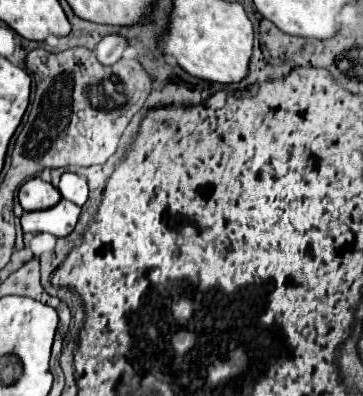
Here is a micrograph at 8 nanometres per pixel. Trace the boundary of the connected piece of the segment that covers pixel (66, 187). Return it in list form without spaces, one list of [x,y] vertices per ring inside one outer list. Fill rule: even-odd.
[[[72,172],[62,174],[58,190],[62,198],[74,202],[76,206],[82,206],[88,200],[88,182],[78,174],[72,174]]]

